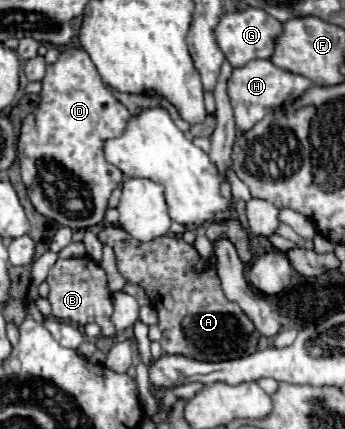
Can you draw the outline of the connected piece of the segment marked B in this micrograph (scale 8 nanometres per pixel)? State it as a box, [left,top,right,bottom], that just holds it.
[46,255,116,337]

